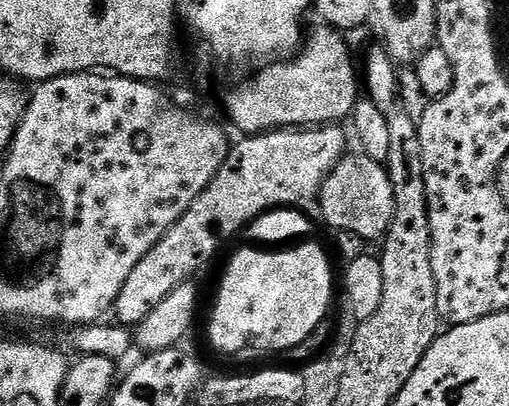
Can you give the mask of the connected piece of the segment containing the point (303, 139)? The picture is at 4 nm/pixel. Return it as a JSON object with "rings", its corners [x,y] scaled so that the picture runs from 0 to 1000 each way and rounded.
{"rings":[[[654,303],[627,313],[536,318],[532,328],[493,330],[473,340],[475,347],[466,355],[462,350],[450,365],[446,392],[428,431],[407,456],[405,470],[397,470],[397,480],[389,480],[389,490],[373,500],[365,530],[358,530],[358,539],[350,539],[350,549],[342,549],[334,569],[326,569],[326,579],[295,618],[295,628],[287,628],[287,638],[279,638],[279,648],[271,648],[263,667],[255,667],[240,717],[232,717],[224,754],[226,788],[253,805],[273,800],[279,786],[287,786],[287,776],[295,776],[295,766],[303,766],[303,756],[310,756],[310,746],[318,746],[318,736],[326,736],[326,727],[334,727],[334,717],[342,717],[342,707],[379,690],[387,680],[383,672],[430,618],[432,601],[452,591],[470,564],[472,571],[485,567],[503,537],[532,517],[589,510],[595,507],[595,495],[605,495],[611,485],[613,493],[627,488],[637,443],[680,384],[682,367],[676,365],[684,347],[668,315],[666,305]]]}

